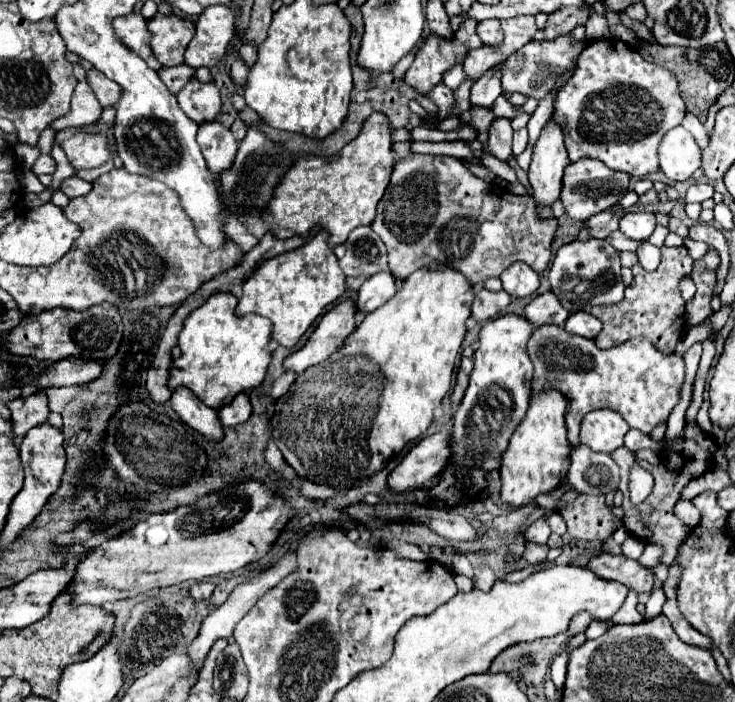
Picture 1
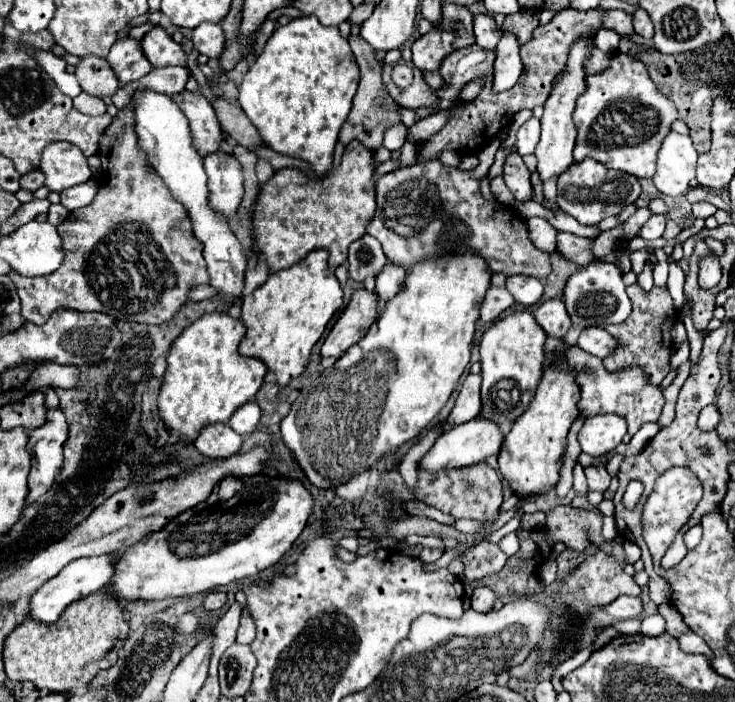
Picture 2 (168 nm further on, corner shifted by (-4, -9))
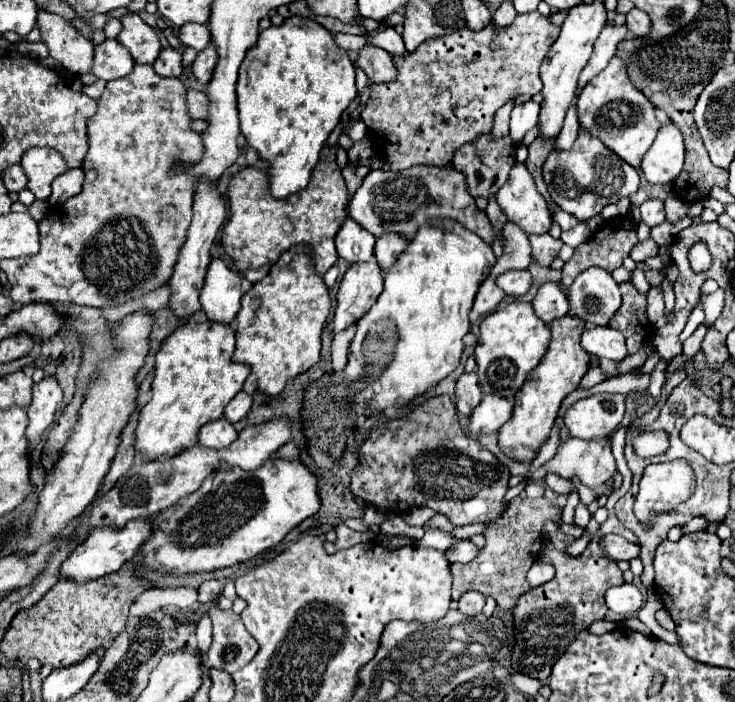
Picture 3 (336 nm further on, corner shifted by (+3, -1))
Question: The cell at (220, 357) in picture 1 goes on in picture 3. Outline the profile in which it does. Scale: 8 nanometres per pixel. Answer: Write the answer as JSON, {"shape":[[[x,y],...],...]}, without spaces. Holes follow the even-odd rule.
{"shape":[[[186,321],[168,339],[164,339],[160,351],[156,353],[152,399],[140,409],[140,423],[136,427],[134,443],[138,453],[146,453],[148,461],[152,461],[160,455],[176,455],[182,449],[196,445],[198,429],[204,423],[222,417],[224,407],[236,393],[242,391],[242,385],[250,375],[250,369],[244,363],[232,363],[232,353],[234,353],[234,329],[230,325],[222,325],[216,321],[204,323]]]}

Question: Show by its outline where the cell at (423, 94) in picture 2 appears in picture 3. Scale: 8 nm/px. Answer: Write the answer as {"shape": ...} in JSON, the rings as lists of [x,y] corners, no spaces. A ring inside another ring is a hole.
{"shape":[[[364,45],[360,49],[358,65],[364,69],[370,83],[392,83],[392,81],[396,81],[398,71],[396,71],[394,59],[388,51],[384,51],[380,47]]]}

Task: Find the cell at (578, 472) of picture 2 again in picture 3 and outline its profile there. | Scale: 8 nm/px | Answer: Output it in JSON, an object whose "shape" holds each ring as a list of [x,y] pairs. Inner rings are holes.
{"shape":[[[580,503],[580,505],[576,507],[576,513],[574,513],[574,523],[576,523],[578,527],[586,529],[586,527],[588,527],[588,521],[590,521],[590,511],[588,511],[588,505]]]}

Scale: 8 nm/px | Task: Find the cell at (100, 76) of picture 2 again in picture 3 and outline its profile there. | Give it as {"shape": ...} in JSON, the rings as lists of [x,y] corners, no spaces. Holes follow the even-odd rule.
{"shape":[[[40,11],[38,29],[42,31],[42,41],[48,45],[50,55],[60,61],[64,69],[68,69],[72,75],[90,73],[94,45],[74,27],[70,27],[64,17]]]}

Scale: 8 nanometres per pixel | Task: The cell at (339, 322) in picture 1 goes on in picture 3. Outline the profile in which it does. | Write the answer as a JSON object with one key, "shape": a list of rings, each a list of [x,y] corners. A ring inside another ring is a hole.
{"shape":[[[376,261],[356,263],[344,273],[338,289],[338,307],[334,313],[332,333],[344,331],[348,325],[356,323],[382,293],[382,271]]]}

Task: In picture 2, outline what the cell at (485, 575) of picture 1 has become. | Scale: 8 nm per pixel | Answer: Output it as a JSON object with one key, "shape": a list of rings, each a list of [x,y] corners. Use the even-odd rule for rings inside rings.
{"shape":[[[477,587],[473,591],[473,597],[471,597],[471,609],[475,609],[477,613],[487,613],[493,609],[493,603],[495,603],[495,593],[487,587]]]}

